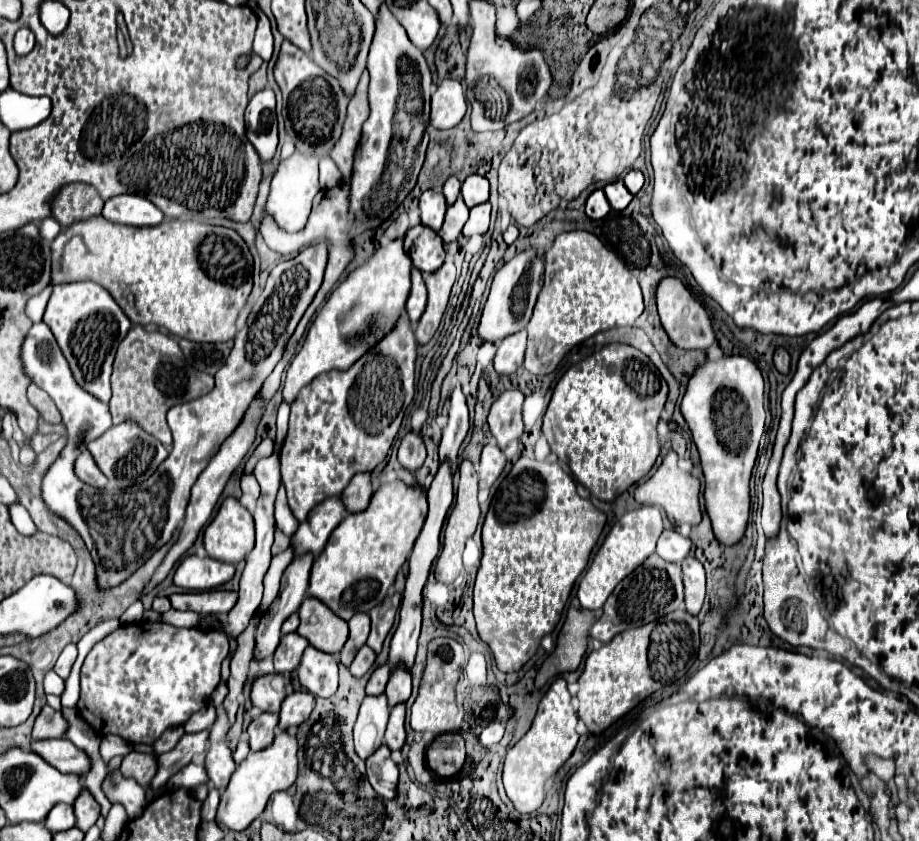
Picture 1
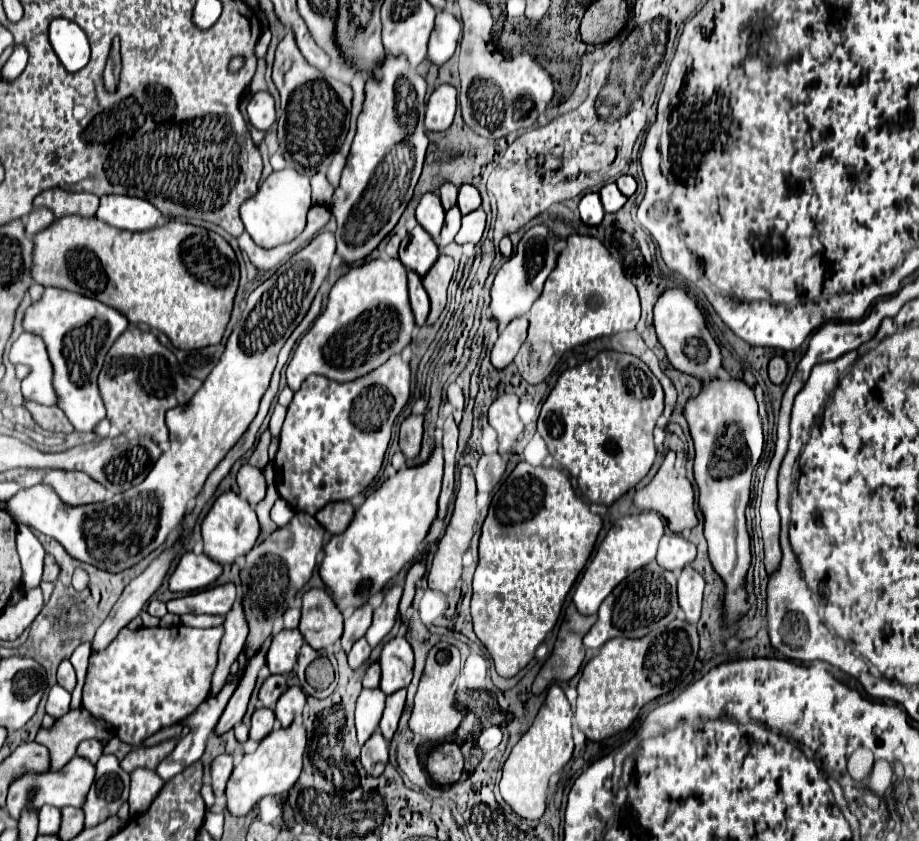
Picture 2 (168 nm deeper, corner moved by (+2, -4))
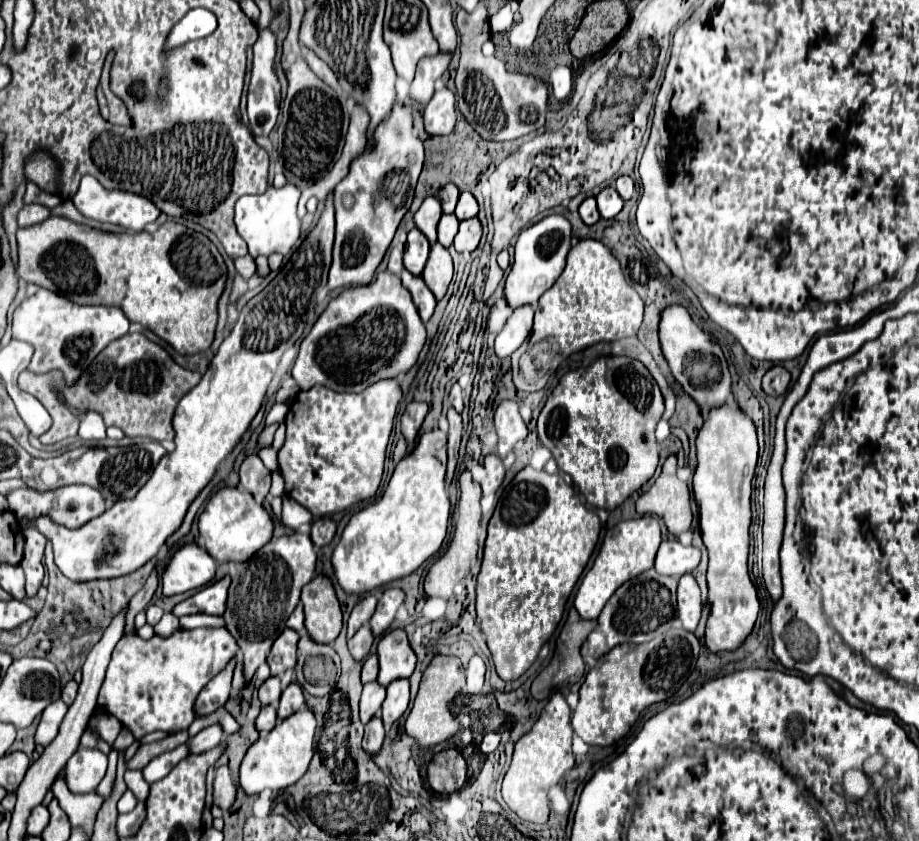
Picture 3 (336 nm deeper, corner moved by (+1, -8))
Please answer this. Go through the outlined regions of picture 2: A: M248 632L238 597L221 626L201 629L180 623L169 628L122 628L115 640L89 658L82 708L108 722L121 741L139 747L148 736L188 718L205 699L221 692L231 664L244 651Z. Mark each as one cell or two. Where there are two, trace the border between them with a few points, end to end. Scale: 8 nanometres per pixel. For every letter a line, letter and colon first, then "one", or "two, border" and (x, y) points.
A: two, border (223, 625), (224, 631), (219, 642), (216, 665), (210, 679), (210, 696)

